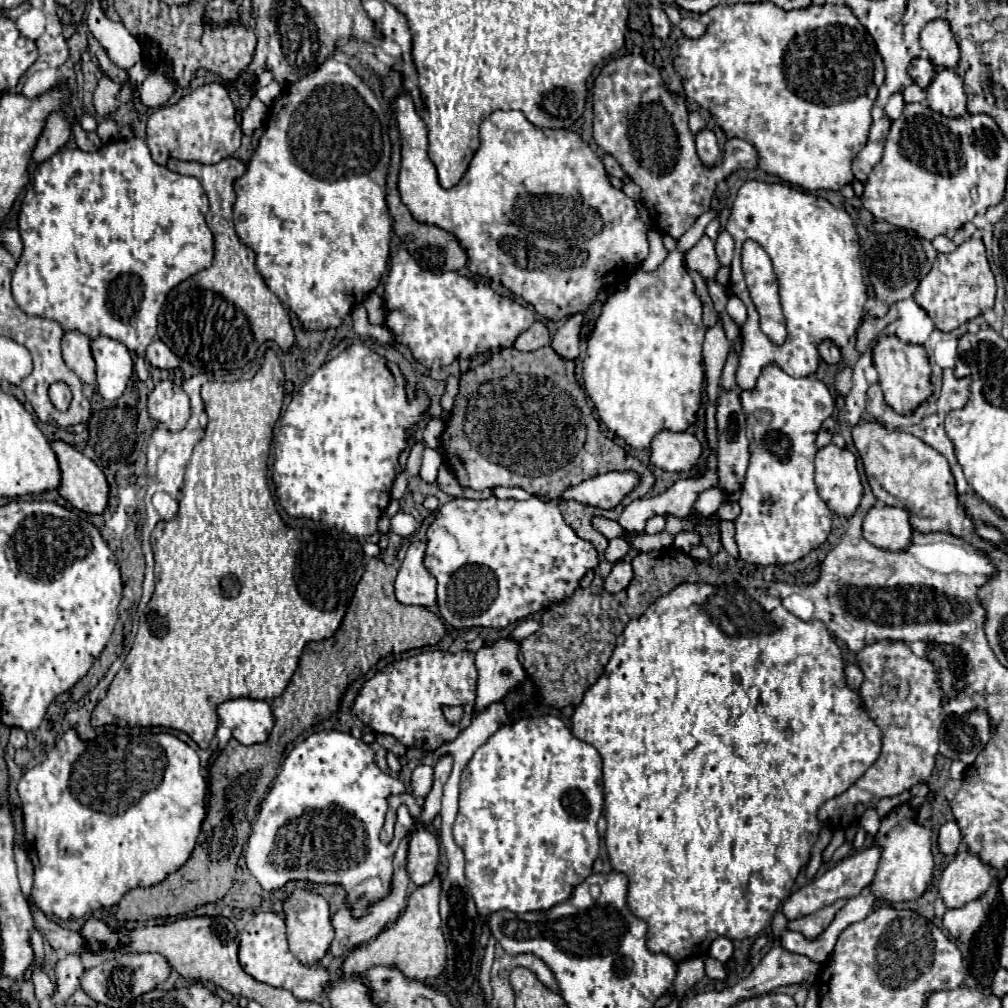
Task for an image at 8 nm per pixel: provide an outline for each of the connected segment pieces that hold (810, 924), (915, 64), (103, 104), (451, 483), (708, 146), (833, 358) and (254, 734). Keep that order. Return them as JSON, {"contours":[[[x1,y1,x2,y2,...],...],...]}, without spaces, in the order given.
{"contours":[[[844,899,832,903,832,905,826,905,806,917,800,917,800,919,794,919,788,923,788,929,792,931,800,931,804,933,804,937,816,937,816,933,820,933,820,929,824,929,824,925,828,925,828,921,832,921,832,917,844,907]],[[918,57,918,59,912,61,912,65,910,65,910,69,908,69,908,75,916,81,918,87,926,89,926,87,930,85,932,77,934,77,934,65,932,65,932,61,926,59,926,57]],[[102,75,102,79,98,81,98,87,94,91,94,107,96,107,96,115,100,117,108,117,112,115,118,105,120,105,120,85,114,83,110,77]],[[442,465,440,473,438,473,438,485,442,491,446,491,452,497,468,497,468,499,488,499,492,495,492,489,484,489,484,491,474,491,474,489,464,489,458,485,456,477,452,475,452,471]],[[704,127,700,133,696,133,696,149,704,165,714,165,720,161,720,149,718,149,716,135,712,129]],[[822,341,822,345,818,347,818,351,820,351,820,357,828,365,836,365,840,361,840,349,832,341]],[[240,697,218,705,218,719,242,745,264,743,274,727,274,717,266,701]]]}

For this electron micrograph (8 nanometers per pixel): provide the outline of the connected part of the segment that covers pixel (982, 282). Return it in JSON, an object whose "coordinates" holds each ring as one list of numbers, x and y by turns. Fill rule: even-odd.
{"coordinates":[[972,237,958,245,952,253,940,253,936,257,930,273,920,281,914,299,932,317,936,329,952,331,968,319,990,311,994,305,994,295,996,283,986,259,984,243,980,237]]}

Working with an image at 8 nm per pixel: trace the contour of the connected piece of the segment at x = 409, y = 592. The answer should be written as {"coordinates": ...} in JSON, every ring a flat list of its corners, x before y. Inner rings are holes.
{"coordinates":[[414,541,396,577,396,599,404,605,430,607,436,603,436,579,424,567,426,543]]}

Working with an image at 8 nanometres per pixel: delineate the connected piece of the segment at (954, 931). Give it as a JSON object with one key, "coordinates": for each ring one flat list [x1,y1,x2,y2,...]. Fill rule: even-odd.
{"coordinates":[[976,899,960,909,948,909,942,923,952,937,964,943,974,937,974,933,980,929,984,919,986,919,986,913,982,909,980,899]]}

